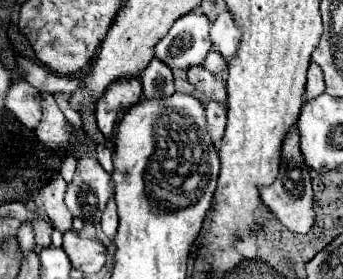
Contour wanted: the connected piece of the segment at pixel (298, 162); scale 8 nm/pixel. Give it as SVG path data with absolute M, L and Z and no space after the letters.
M292 128L282 146L282 158L280 158L280 172L274 184L270 186L260 186L260 198L266 204L266 208L292 232L306 234L312 224L314 224L314 210L312 210L312 178L310 178L310 168L306 166L306 160L300 150L300 134L296 128Z

